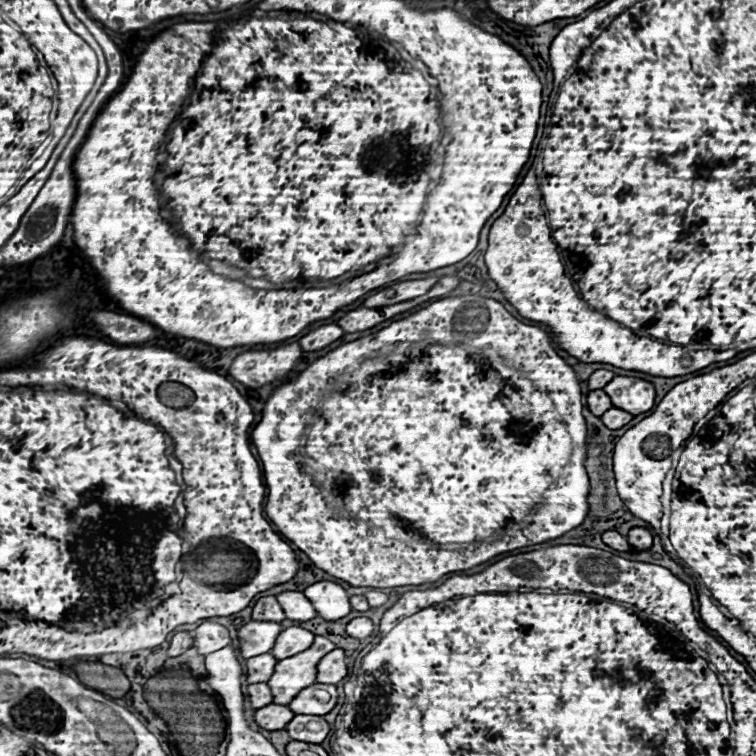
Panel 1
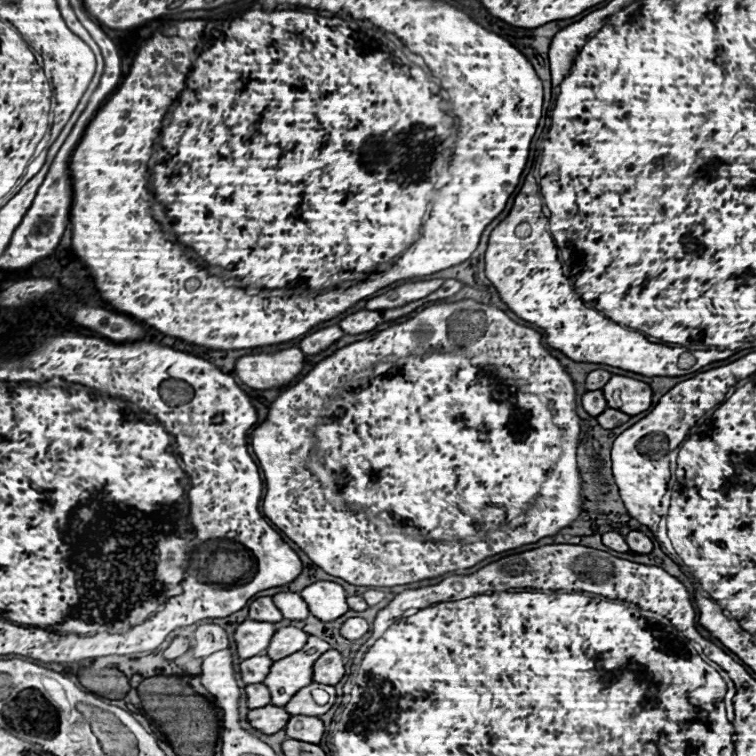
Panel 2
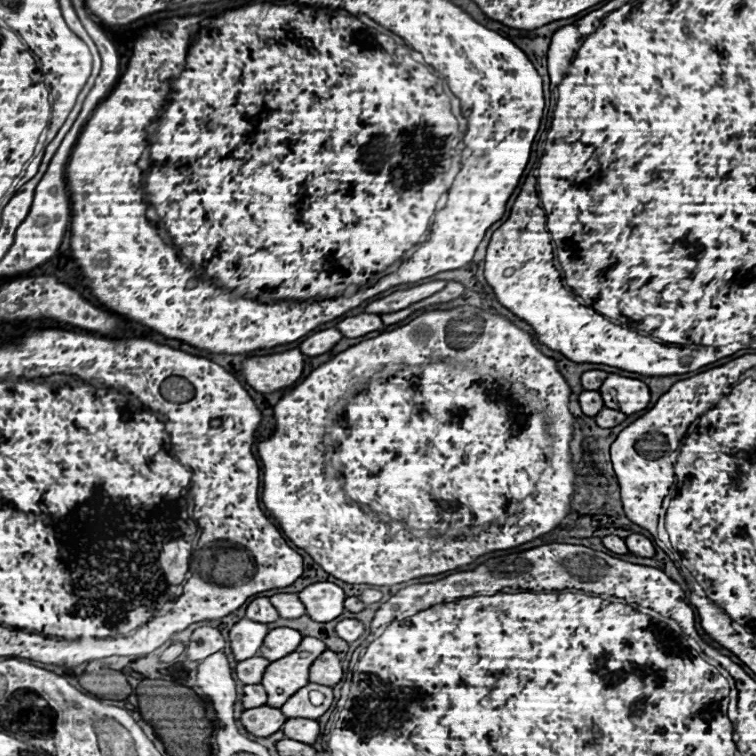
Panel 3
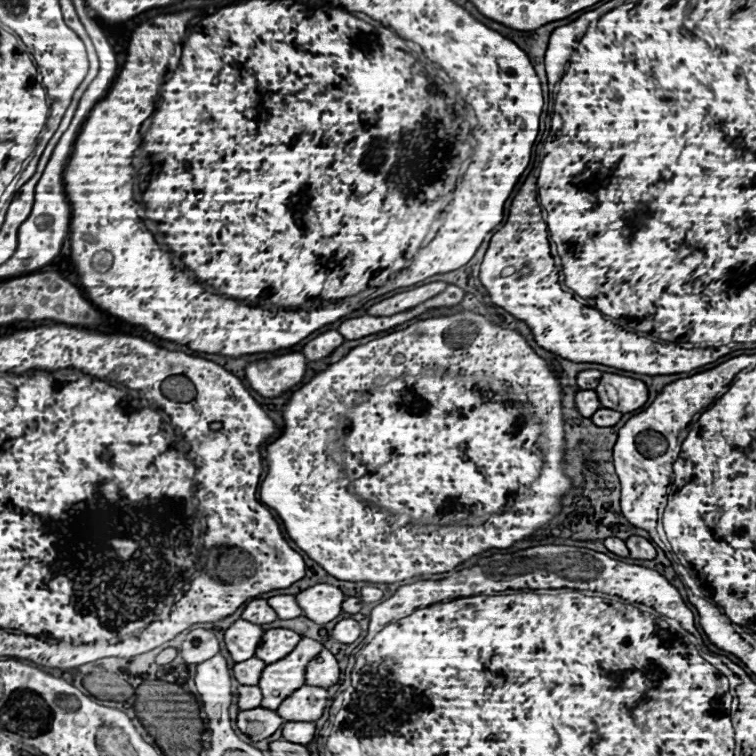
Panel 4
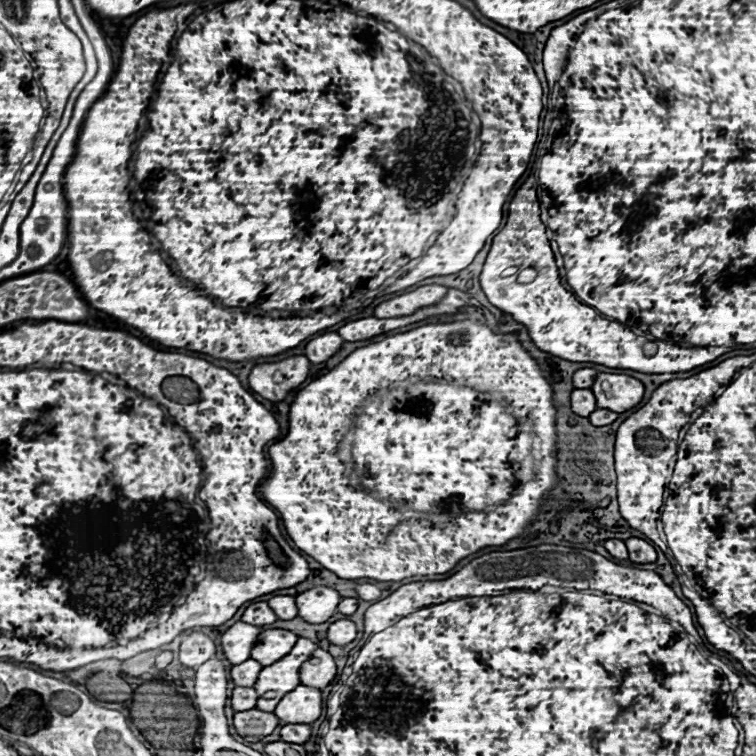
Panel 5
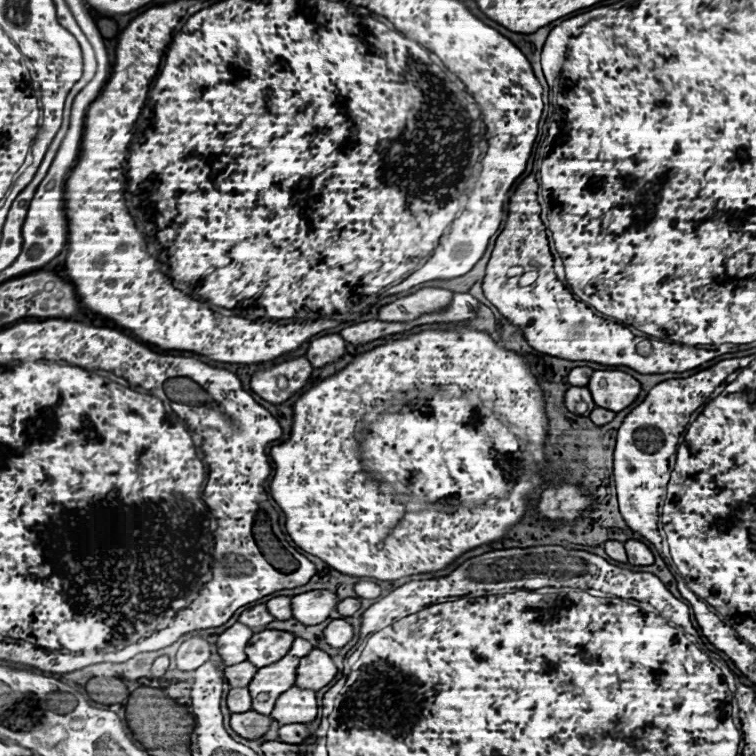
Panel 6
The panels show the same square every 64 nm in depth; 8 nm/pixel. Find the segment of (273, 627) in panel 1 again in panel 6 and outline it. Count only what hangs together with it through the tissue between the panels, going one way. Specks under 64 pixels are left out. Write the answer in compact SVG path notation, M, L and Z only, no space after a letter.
M236 622L234 626L230 626L226 632L222 632L218 636L218 654L222 656L226 666L234 666L246 660L246 644L250 644L250 636L254 634L252 628L248 628L246 624Z

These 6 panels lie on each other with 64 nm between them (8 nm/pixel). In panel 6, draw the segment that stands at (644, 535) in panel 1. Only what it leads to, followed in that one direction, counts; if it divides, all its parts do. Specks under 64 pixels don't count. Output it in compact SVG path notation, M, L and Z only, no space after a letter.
M628 540L626 544L626 552L628 552L628 562L634 566L648 566L654 564L654 554L652 550L640 542L640 540Z

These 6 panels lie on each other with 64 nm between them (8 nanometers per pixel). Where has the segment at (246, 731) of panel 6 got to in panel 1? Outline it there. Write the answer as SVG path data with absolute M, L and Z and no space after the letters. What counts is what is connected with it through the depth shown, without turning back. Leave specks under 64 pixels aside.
M268 704L264 708L258 708L254 714L254 720L258 726L274 732L274 730L284 730L286 724L294 718L296 714L288 706L280 704Z

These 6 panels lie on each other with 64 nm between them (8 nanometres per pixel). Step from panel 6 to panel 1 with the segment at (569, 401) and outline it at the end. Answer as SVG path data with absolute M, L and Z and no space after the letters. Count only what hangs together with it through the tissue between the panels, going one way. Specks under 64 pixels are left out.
M592 390L588 394L588 408L594 416L602 416L602 412L606 412L606 408L612 408L610 396L606 396L604 390Z

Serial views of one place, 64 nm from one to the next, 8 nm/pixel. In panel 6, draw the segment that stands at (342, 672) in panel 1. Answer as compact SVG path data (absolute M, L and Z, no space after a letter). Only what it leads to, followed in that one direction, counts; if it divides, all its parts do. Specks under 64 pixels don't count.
M312 650L308 656L302 658L302 662L298 666L296 686L320 690L320 688L328 686L328 682L336 676L336 672L338 670L326 652Z

